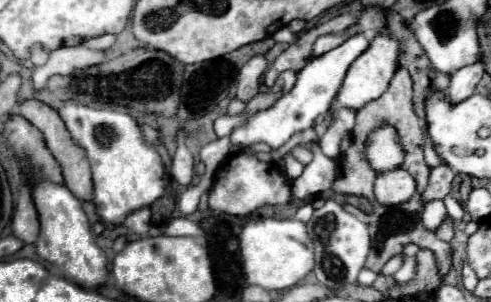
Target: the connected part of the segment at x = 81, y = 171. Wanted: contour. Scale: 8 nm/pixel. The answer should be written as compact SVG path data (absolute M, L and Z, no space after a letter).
M23 101L19 115L25 117L31 125L35 125L41 133L43 133L43 141L47 145L47 149L51 151L51 155L55 157L55 161L61 167L63 173L63 181L65 187L79 199L79 201L91 201L93 199L93 183L91 183L91 171L89 171L89 161L85 159L85 151L81 151L81 147L77 147L71 139L69 139L69 131L65 131L65 123L61 123L61 117L57 115L55 109L51 109L49 105L41 103L41 101Z

